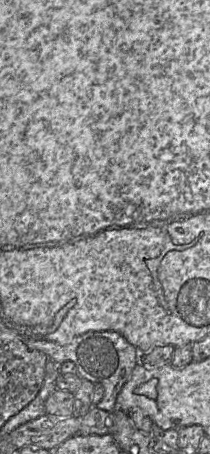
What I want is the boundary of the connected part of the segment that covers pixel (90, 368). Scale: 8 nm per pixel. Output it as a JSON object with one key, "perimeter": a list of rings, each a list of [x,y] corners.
{"perimeter":[[[91,331],[73,338],[69,343],[59,344],[45,339],[26,339],[25,345],[43,352],[48,360],[57,364],[69,360],[77,367],[77,374],[93,384],[101,384],[104,396],[96,405],[98,409],[113,412],[117,408],[117,396],[129,380],[132,370],[139,363],[140,352],[121,334],[114,331]]]}

